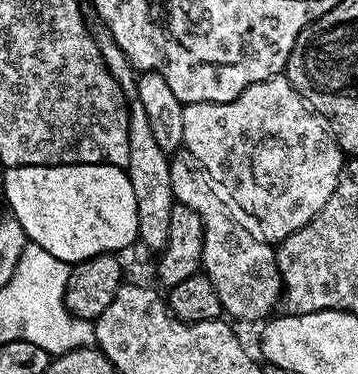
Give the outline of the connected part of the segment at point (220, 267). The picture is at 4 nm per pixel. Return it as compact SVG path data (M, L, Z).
M184 150L174 151L171 164L176 169L173 173L173 194L176 203L188 204L190 208L194 208L203 222L201 268L215 286L222 309L226 313L230 312L234 321L264 321L274 311L272 308L276 304L278 307L283 296L274 245L264 244L246 225L249 223L246 213L240 211L228 196L219 194L212 183L201 179L202 181L195 181L189 188L189 172L185 168L197 164L195 154Z

